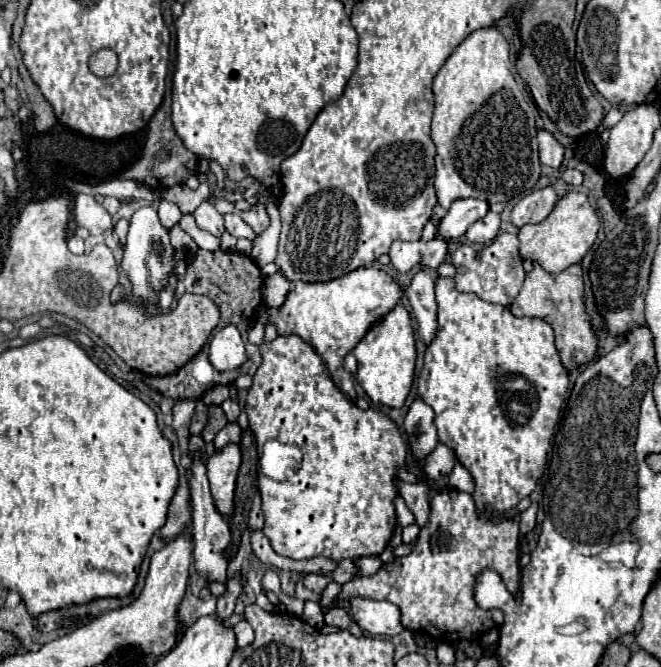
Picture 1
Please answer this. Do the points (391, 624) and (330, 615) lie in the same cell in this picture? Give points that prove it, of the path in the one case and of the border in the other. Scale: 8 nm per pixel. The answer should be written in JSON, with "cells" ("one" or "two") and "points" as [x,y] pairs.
{"cells":"two","points":[[348,608],[350,615],[353,617],[353,620],[364,630],[365,634]]}

